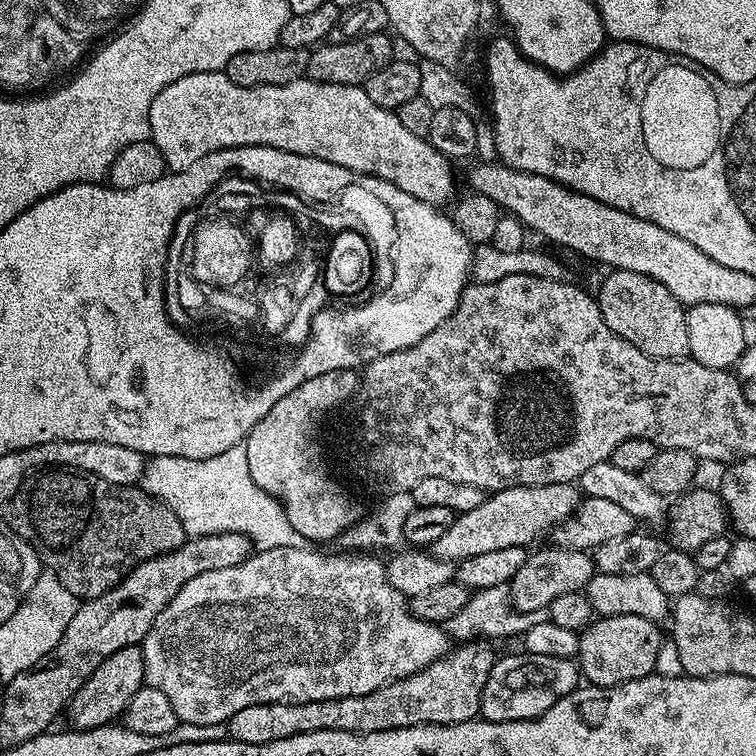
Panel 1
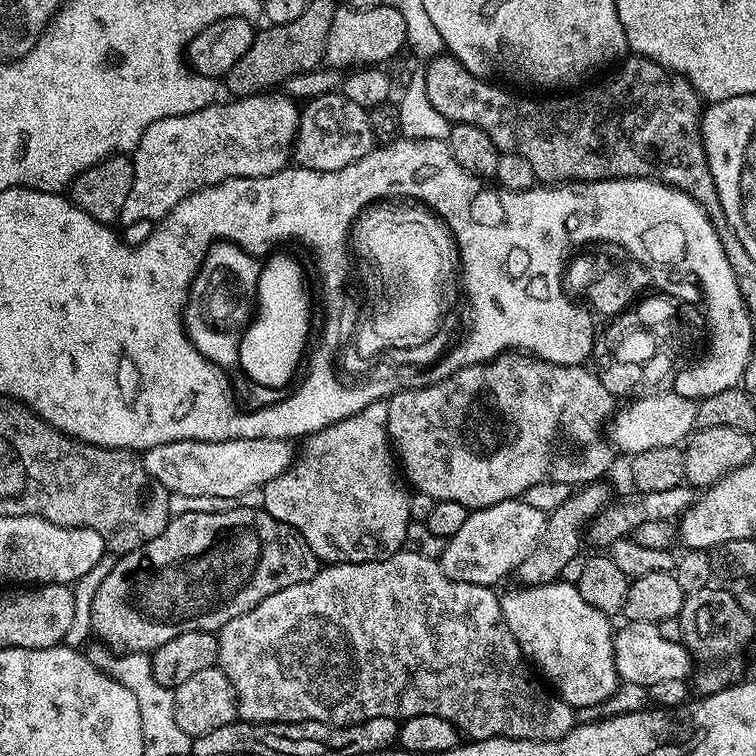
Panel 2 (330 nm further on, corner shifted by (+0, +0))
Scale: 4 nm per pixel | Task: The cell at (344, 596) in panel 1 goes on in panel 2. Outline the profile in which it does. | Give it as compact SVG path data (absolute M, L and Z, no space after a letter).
M407 550L395 552L384 560L374 562L329 564L321 567L320 571L314 574L314 578L310 578L310 582L286 586L286 590L270 594L261 604L254 606L254 610L226 622L226 626L218 633L218 667L226 674L226 678L230 678L230 686L234 686L237 717L250 720L254 724L307 720L327 724L357 724L370 718L394 718L399 721L409 716L434 714L473 728L476 734L484 738L505 736L511 740L556 740L573 728L574 710L555 691L548 690L548 693L544 693L545 685L538 679L533 665L520 649L516 634L512 632L500 609L501 597L492 592L495 591L483 584L451 580L435 559Z

